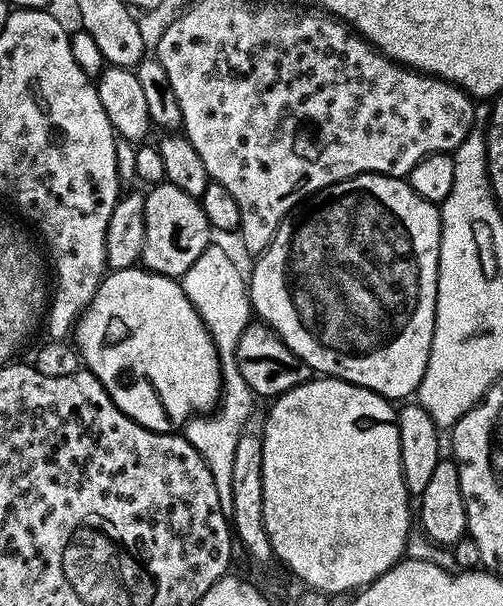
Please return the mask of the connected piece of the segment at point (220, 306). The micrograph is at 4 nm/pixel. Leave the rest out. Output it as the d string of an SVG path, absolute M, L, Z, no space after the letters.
M218 246L207 248L205 254L201 254L197 262L193 262L189 274L183 276L181 283L189 302L193 302L197 314L205 322L219 351L219 359L223 361L223 398L219 401L217 411L190 420L185 435L197 450L197 454L201 454L205 466L209 466L209 474L213 474L223 511L230 514L233 510L233 466L237 455L237 442L241 442L241 434L257 412L257 397L249 390L249 382L245 382L239 363L235 360L241 334L253 323L251 289L245 272L235 265L234 258L225 249Z

